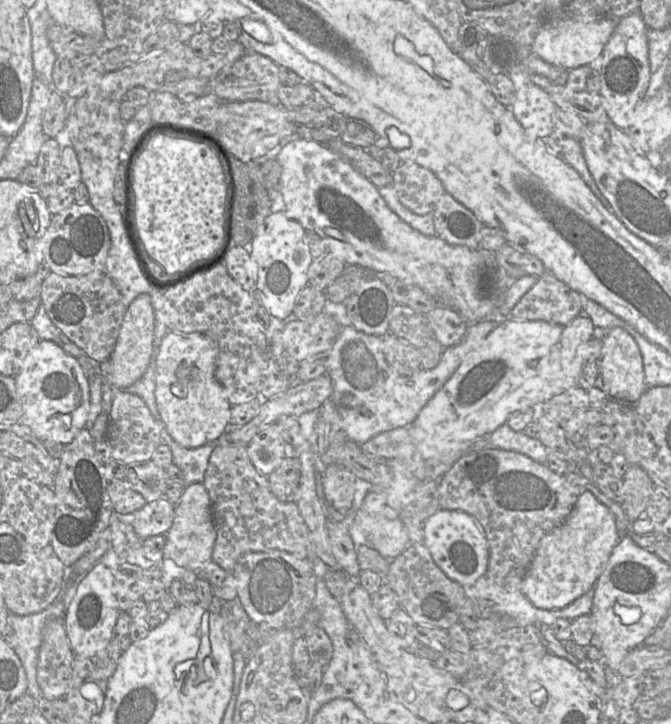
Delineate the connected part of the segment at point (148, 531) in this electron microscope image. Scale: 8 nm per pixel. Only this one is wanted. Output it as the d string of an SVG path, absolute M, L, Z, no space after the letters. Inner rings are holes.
M167 498L146 503L133 513L132 527L141 539L165 535L172 527L175 518L175 505Z

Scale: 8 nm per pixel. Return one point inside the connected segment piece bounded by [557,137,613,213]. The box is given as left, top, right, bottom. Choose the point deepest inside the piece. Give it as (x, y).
(572, 154)

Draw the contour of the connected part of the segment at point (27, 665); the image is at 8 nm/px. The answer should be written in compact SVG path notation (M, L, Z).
M61 597L46 609L30 614L16 615L9 613L7 623L14 630L11 645L26 673L27 693L37 702L42 693L37 683L37 663L42 643L43 631L49 620L64 617L65 604Z

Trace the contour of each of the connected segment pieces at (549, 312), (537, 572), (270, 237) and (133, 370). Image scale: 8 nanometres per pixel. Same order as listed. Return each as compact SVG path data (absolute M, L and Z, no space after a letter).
M546 272L513 307L510 318L567 325L582 309L583 296Z
M590 491L582 492L566 520L540 540L520 591L539 609L568 606L595 586L619 540L613 512Z
M285 211L270 213L258 227L249 245L249 254L263 306L272 316L281 320L287 319L293 312L299 292L307 285L308 269L313 261L307 245L307 231L297 221L287 218Z
M148 294L138 295L124 315L116 345L106 363L106 379L116 388L125 390L136 383L147 370L153 352L155 312Z

